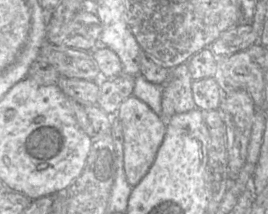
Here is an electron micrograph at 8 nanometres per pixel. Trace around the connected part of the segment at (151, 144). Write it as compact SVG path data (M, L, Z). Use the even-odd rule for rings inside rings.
M134 96L124 100L115 115L122 126L126 179L134 187L147 174L155 159L157 150L165 135L166 120L156 115L147 104Z

